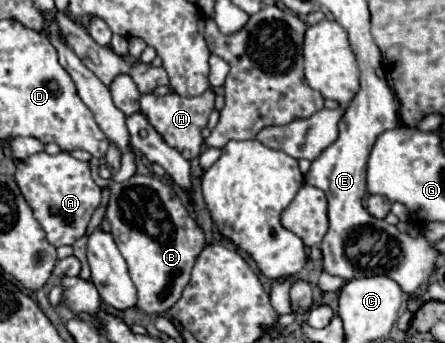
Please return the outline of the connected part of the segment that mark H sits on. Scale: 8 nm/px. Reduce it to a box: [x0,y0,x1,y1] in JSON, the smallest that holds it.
[140,90,214,160]

